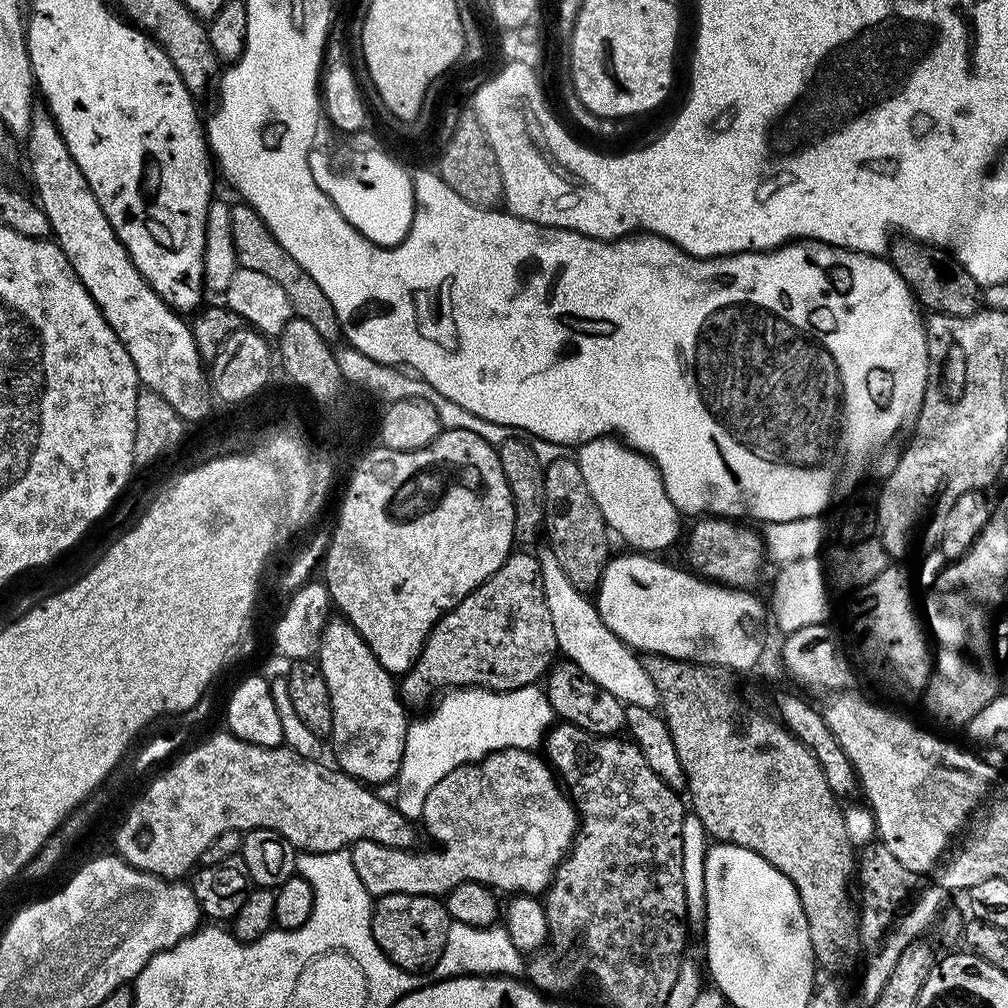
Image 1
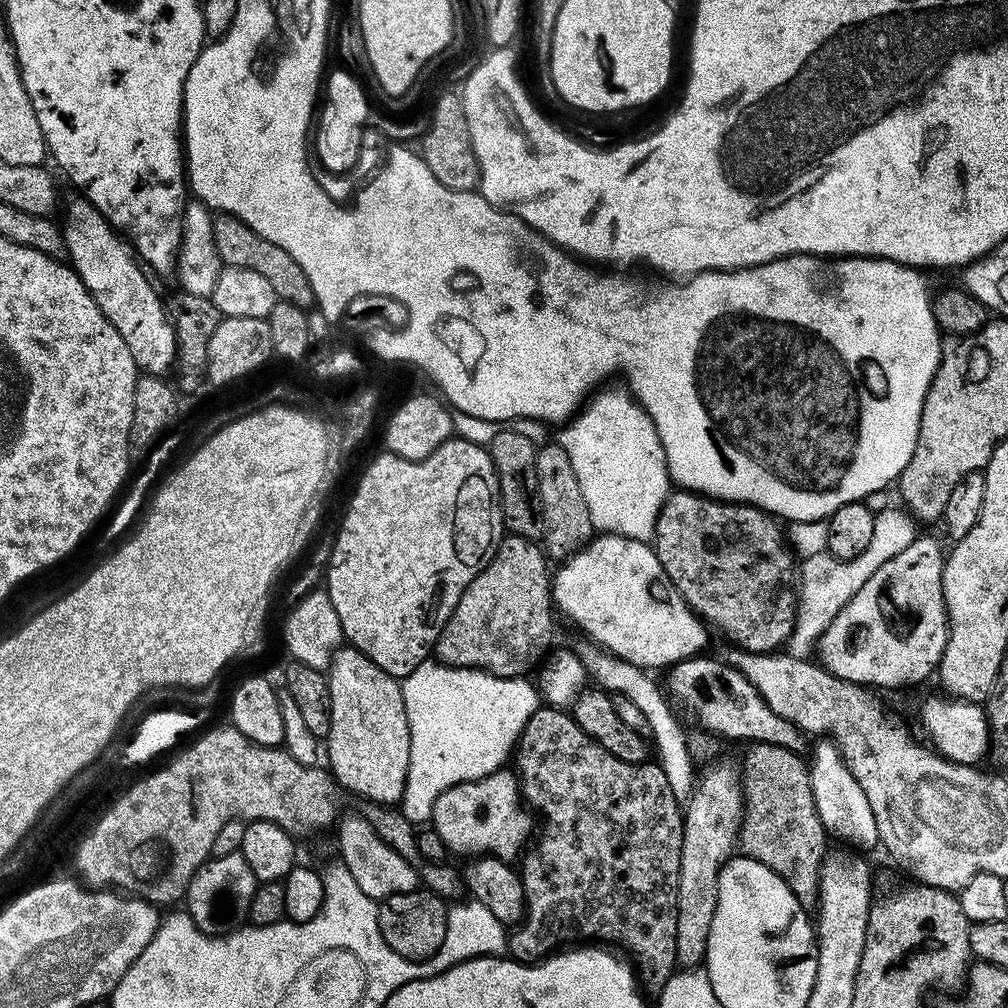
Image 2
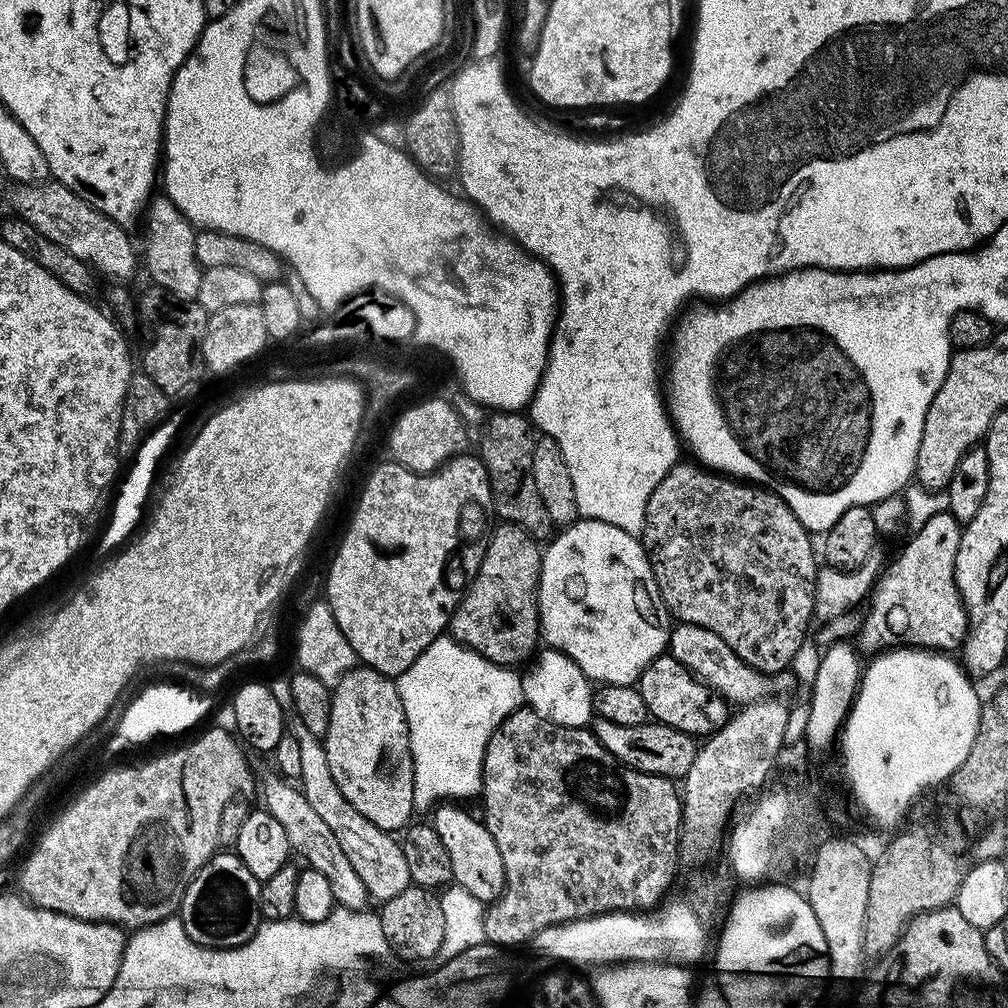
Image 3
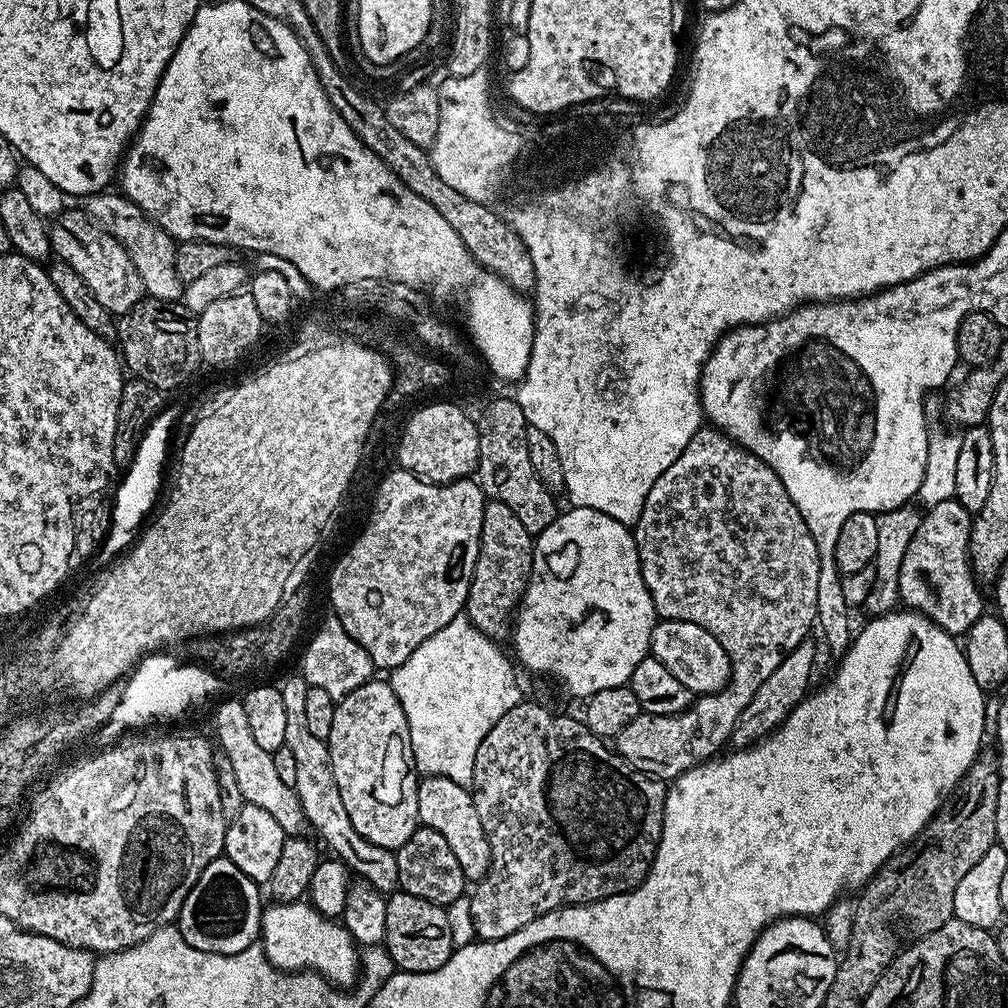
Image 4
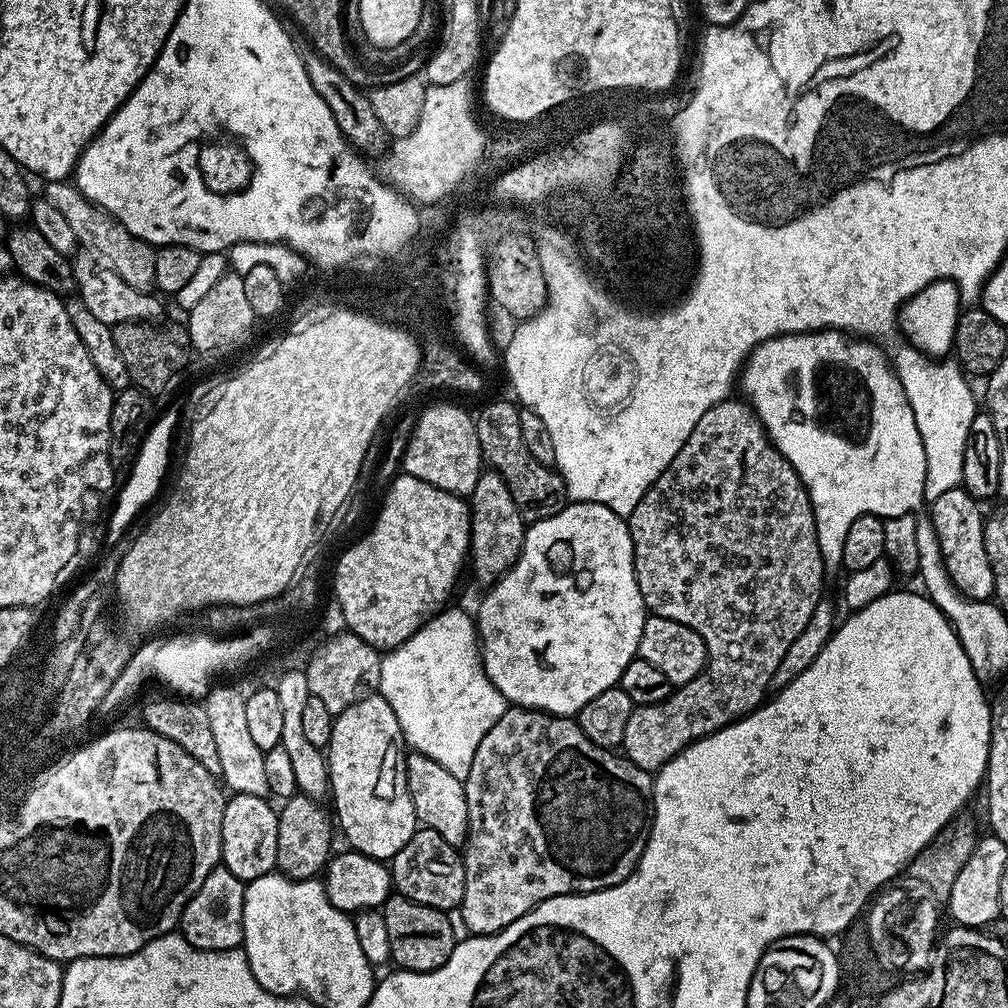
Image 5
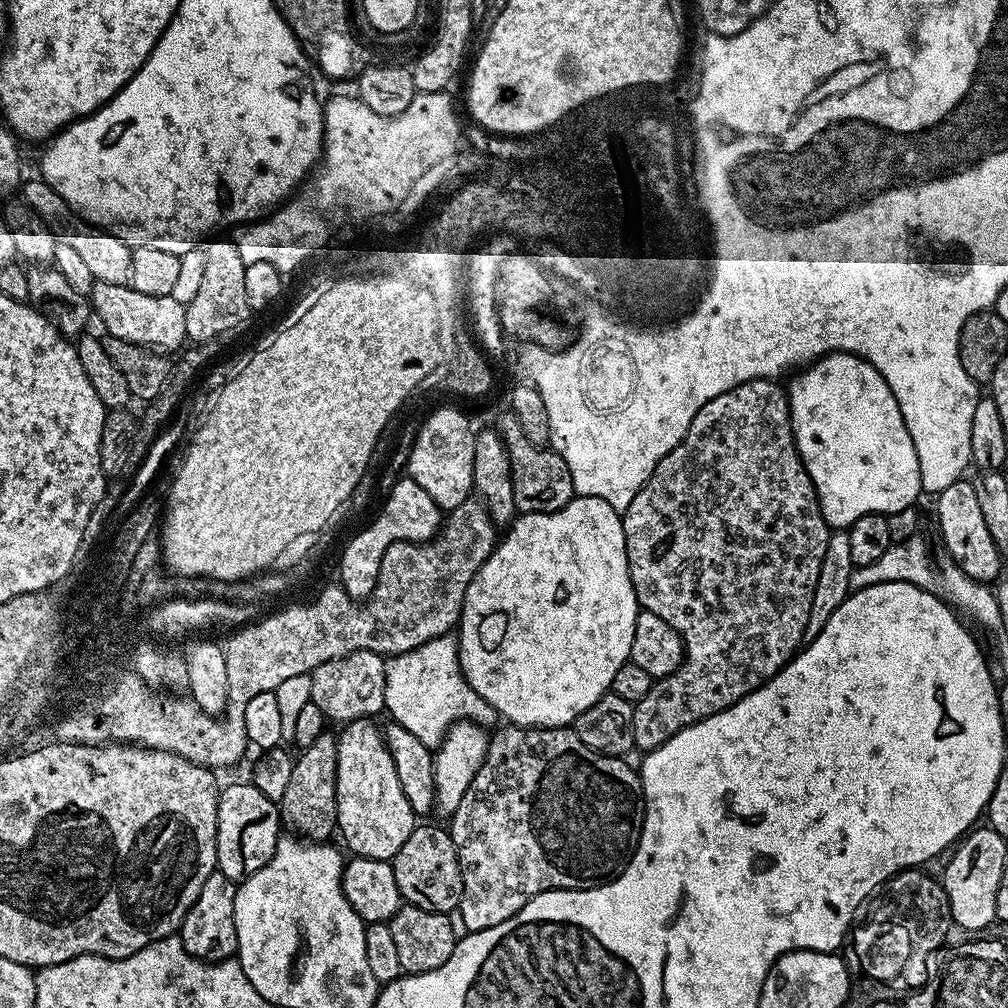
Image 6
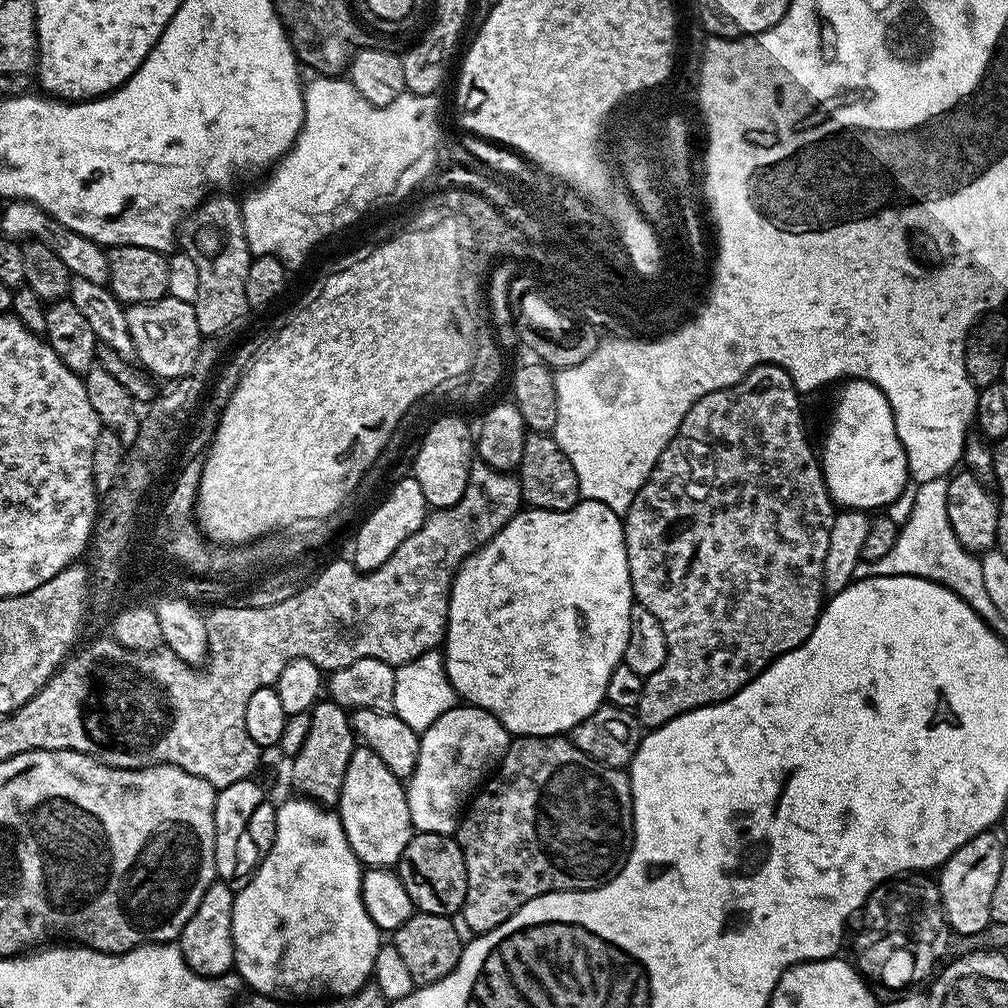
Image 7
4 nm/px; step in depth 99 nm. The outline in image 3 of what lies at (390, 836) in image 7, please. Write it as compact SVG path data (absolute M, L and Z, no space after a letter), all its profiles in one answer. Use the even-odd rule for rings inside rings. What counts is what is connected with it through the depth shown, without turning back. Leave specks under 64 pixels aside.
M357 666L332 688L330 730L322 737L338 790L374 826L389 834L408 828L414 816L414 770L408 723L396 680Z

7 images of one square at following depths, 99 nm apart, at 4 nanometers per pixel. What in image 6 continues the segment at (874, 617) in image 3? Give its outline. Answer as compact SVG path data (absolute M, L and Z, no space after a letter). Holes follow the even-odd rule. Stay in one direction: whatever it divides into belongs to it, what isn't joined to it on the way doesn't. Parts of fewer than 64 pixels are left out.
M968 478L958 479L950 486L946 486L946 490L939 492L935 500L936 520L940 523L940 536L944 539L949 554L952 555L949 557L970 578L981 582L995 581L1001 575L1002 550L994 542L994 538L990 538L990 530L982 519L982 506L978 506L975 483Z

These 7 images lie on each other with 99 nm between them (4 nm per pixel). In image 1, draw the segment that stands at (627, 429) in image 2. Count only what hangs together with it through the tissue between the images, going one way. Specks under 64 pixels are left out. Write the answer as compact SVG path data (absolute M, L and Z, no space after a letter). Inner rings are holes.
M616 438L587 440L579 445L574 459L586 478L590 498L602 510L602 518L613 533L616 532L629 544L629 549L640 554L660 554L676 540L680 532L682 514L670 502L666 486L655 464L634 448Z

